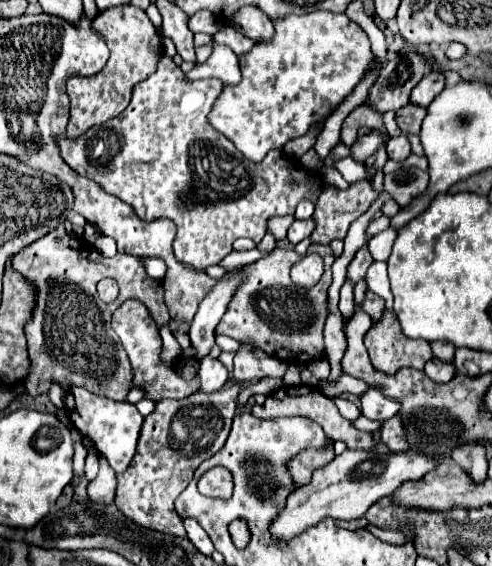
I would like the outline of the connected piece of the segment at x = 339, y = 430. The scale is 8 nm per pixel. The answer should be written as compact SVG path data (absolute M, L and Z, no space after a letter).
M288 385L272 391L268 397L266 397L266 403L264 405L254 405L252 407L252 415L254 417L308 417L312 421L316 421L328 437L332 437L332 441L344 441L348 449L362 449L362 451L372 451L376 447L376 441L372 435L368 433L362 433L358 431L350 421L346 421L340 413L338 413L338 407L334 405L332 399L328 399L326 395L320 395L318 389L312 389L312 387L306 387L302 385L300 389L292 389Z

